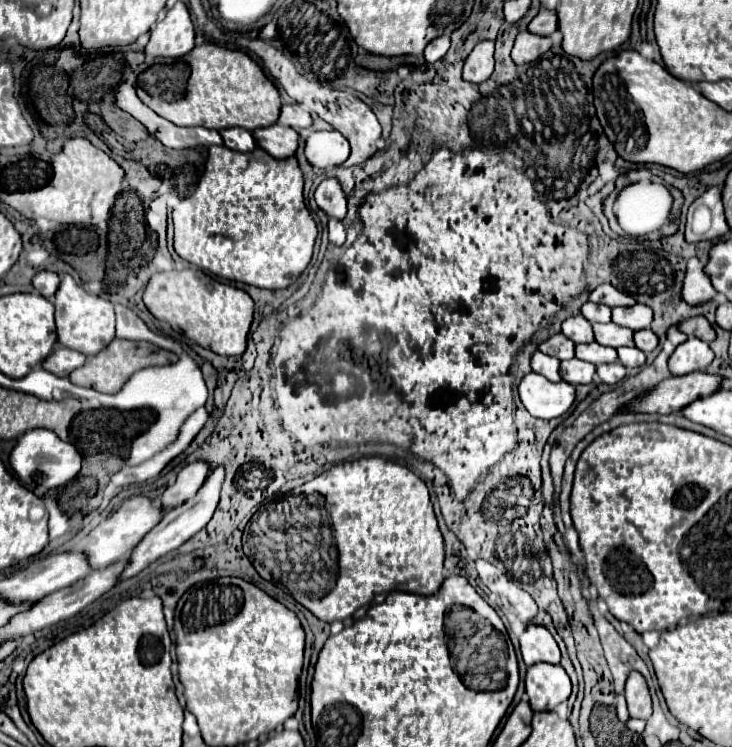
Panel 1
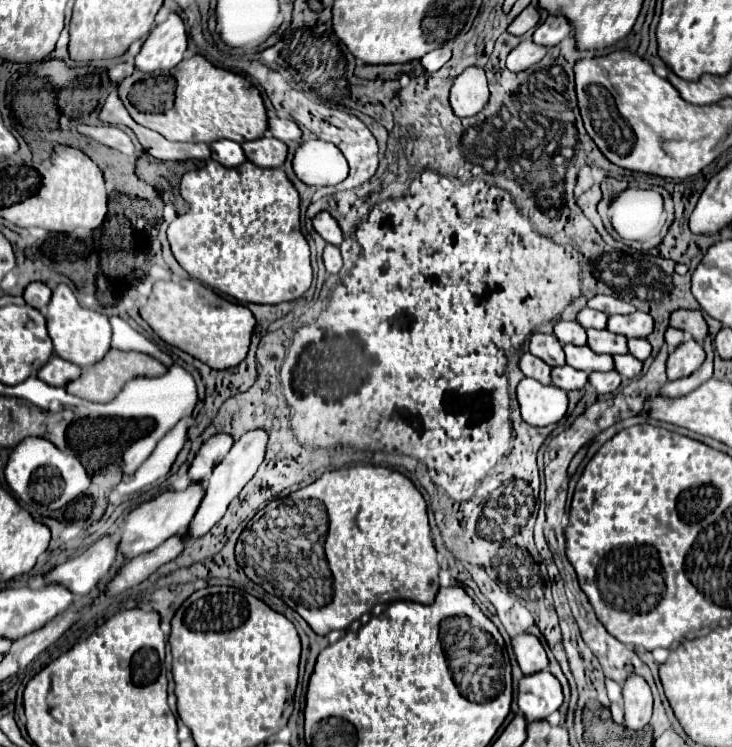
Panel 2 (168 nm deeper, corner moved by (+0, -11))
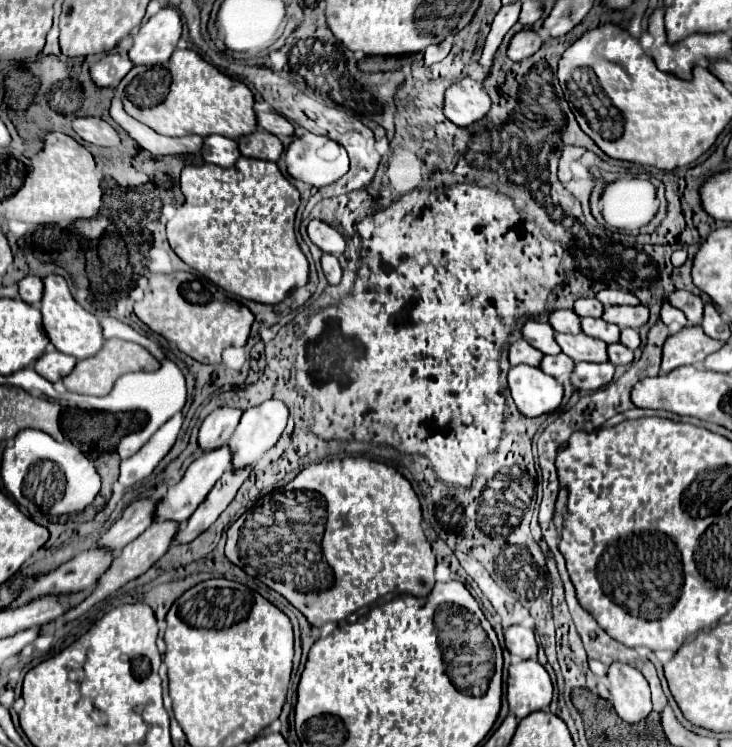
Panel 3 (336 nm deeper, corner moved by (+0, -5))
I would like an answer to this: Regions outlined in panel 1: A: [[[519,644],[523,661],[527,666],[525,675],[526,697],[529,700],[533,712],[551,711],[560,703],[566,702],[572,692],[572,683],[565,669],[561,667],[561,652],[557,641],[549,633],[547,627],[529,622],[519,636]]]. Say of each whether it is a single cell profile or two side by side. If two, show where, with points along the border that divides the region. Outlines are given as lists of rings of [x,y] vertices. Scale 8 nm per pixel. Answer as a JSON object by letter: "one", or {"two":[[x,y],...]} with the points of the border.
{"A":{"two":[[559,665],[540,661],[527,668]]}}

